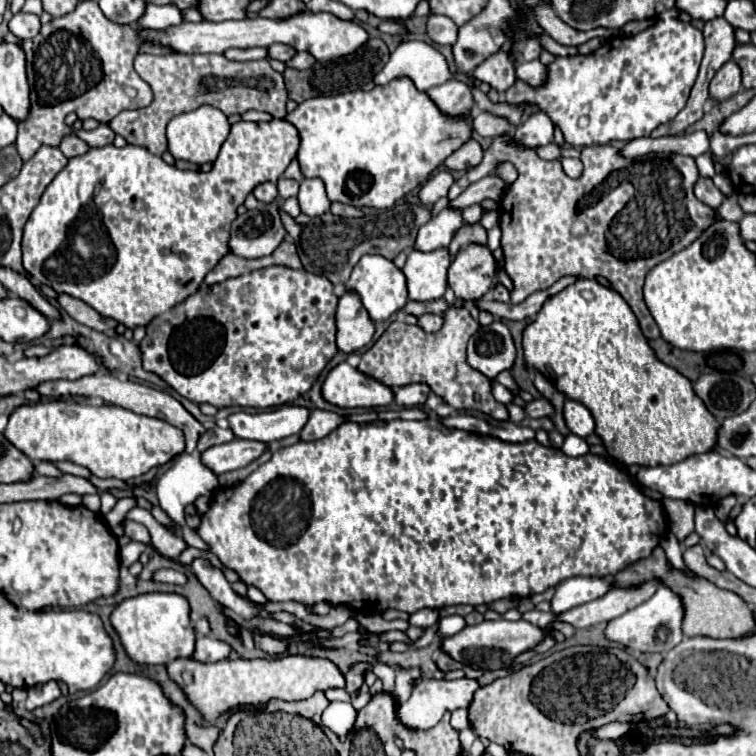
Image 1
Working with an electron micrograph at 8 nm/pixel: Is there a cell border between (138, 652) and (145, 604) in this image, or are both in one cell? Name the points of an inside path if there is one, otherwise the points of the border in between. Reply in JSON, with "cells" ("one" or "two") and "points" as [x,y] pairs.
{"cells":"one","points":[[142,649]]}

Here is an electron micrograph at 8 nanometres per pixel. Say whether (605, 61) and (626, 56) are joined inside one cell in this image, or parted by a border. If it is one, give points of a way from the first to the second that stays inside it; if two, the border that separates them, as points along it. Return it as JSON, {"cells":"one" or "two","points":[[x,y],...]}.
{"cells":"one","points":[[618,57]]}

